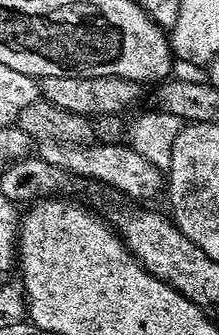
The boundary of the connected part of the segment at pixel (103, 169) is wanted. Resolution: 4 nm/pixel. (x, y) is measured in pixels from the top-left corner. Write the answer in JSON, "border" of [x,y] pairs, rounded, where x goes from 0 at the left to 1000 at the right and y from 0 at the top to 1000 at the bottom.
{"border":[[[192,421],[169,448],[174,469],[210,487],[269,499],[311,522],[342,519],[379,531],[416,531],[489,549],[598,591],[689,594],[753,555],[753,519],[708,499],[594,430],[479,433],[443,424],[393,436],[297,433],[288,424]]]}

